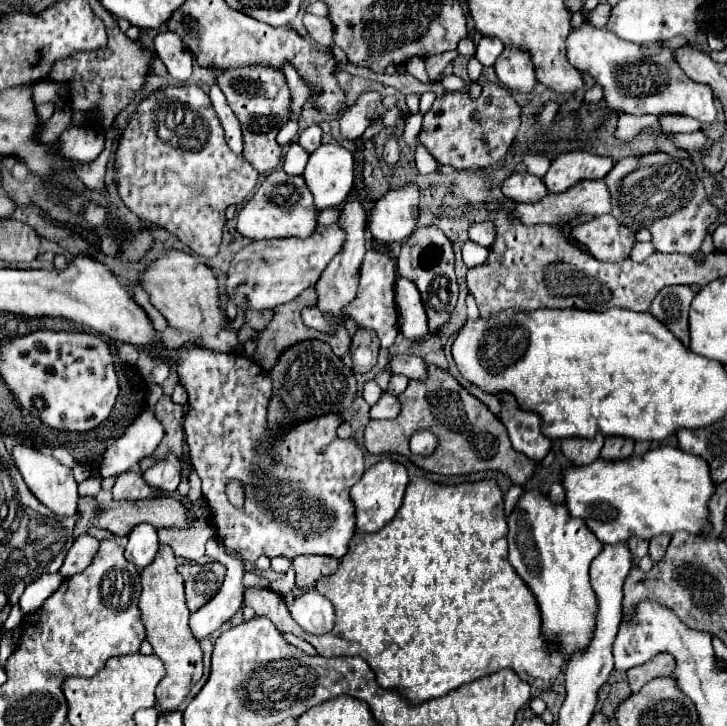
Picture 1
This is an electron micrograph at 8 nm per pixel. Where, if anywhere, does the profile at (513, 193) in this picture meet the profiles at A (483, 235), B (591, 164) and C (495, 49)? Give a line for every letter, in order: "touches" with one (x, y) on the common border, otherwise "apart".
A: apart
B: touches (545, 184)
C: apart

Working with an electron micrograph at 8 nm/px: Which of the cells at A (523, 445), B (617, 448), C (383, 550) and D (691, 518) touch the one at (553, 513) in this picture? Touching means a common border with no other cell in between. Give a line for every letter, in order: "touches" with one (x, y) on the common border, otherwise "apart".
A: apart
B: apart
C: touches (532, 595)
D: touches (584, 523)

